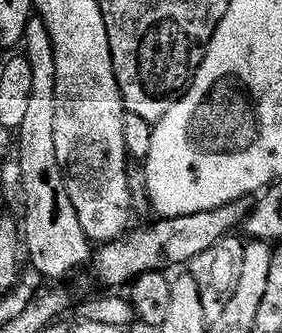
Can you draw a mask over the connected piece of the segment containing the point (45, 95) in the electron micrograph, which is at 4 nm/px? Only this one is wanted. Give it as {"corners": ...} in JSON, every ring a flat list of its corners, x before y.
{"corners":[[33,18,28,23,25,30,25,37,22,42,26,59,32,66,32,100,29,101,27,116,24,117,24,125,18,130,16,141,16,155,20,159,20,177,22,179,22,191,24,193,24,203,26,205,25,219,22,225,24,232,24,245,28,261,46,279,62,279,65,275,70,275,80,267,89,264,92,257,92,244,80,227,80,219,76,214,76,209,72,206,71,198,68,195,67,185,64,181,63,171,56,160,56,61,55,49,52,45,51,35,42,19]]}

